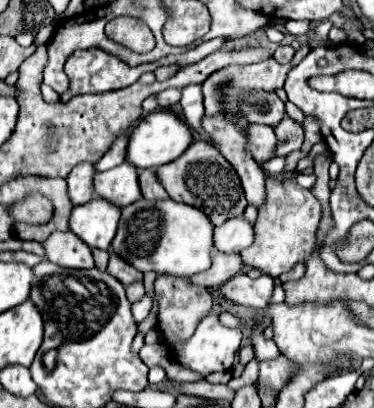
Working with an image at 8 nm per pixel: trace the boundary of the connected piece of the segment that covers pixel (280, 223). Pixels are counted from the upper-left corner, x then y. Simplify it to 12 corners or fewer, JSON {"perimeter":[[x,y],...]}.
{"perimeter":[[265,171],[242,261],[270,277],[312,255],[322,205]]}

